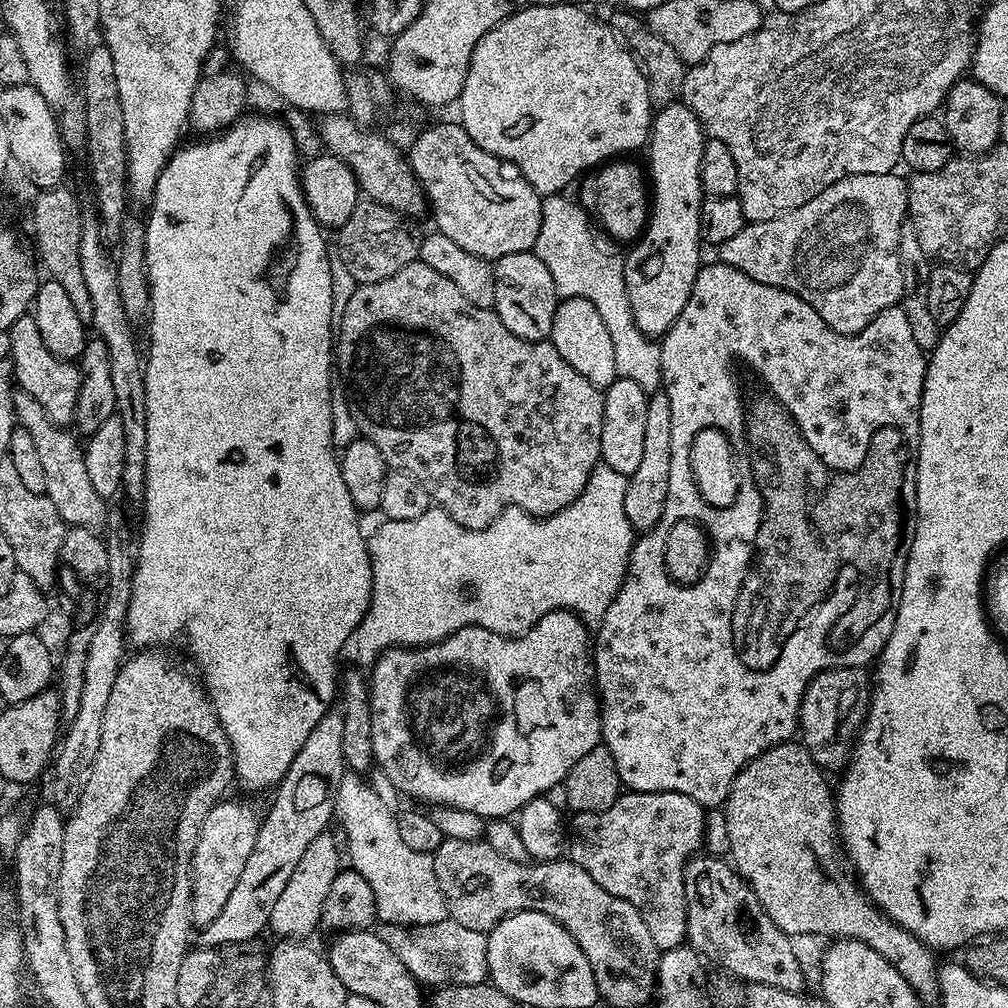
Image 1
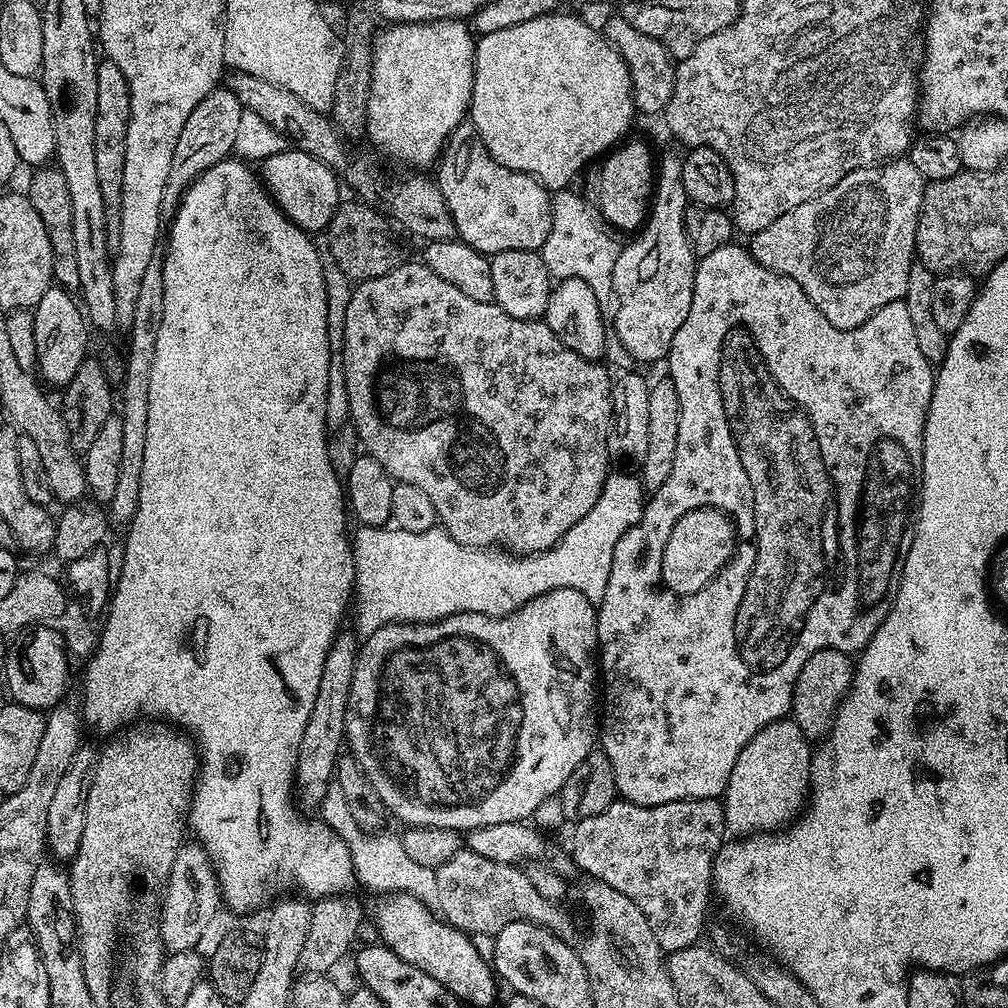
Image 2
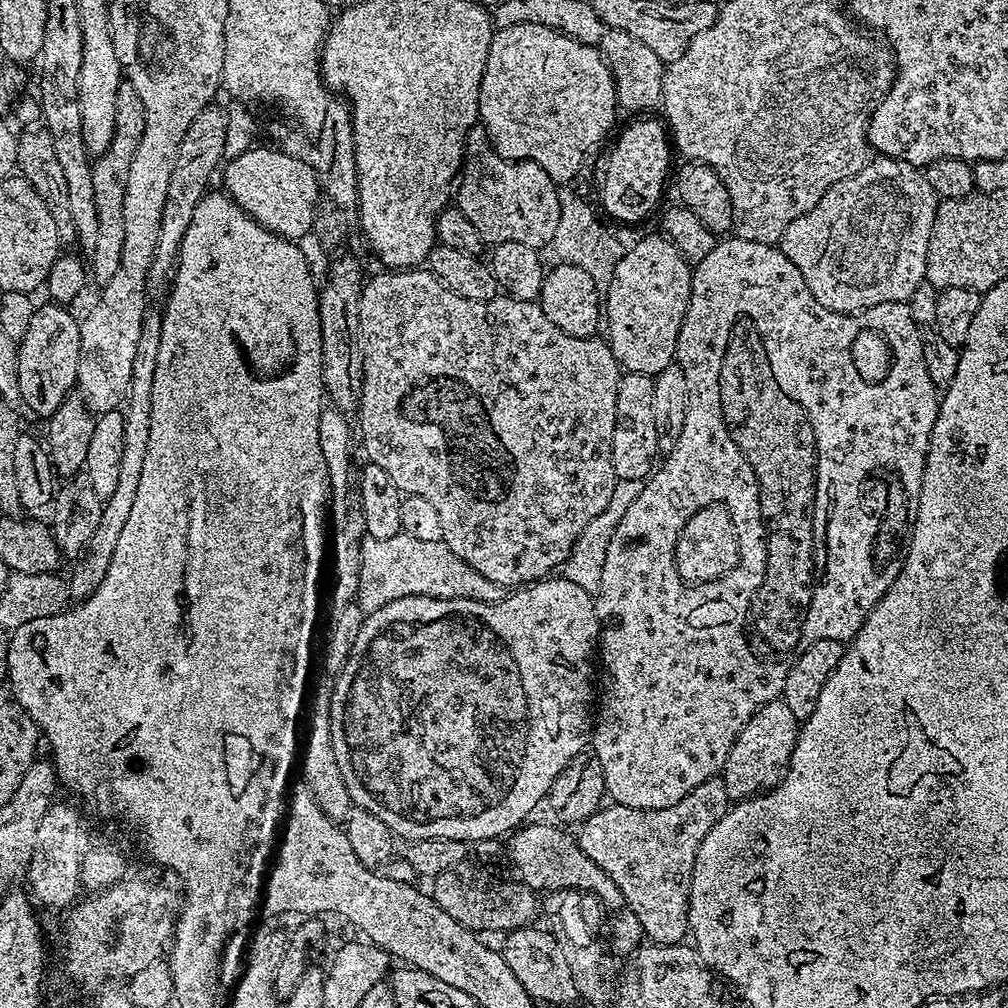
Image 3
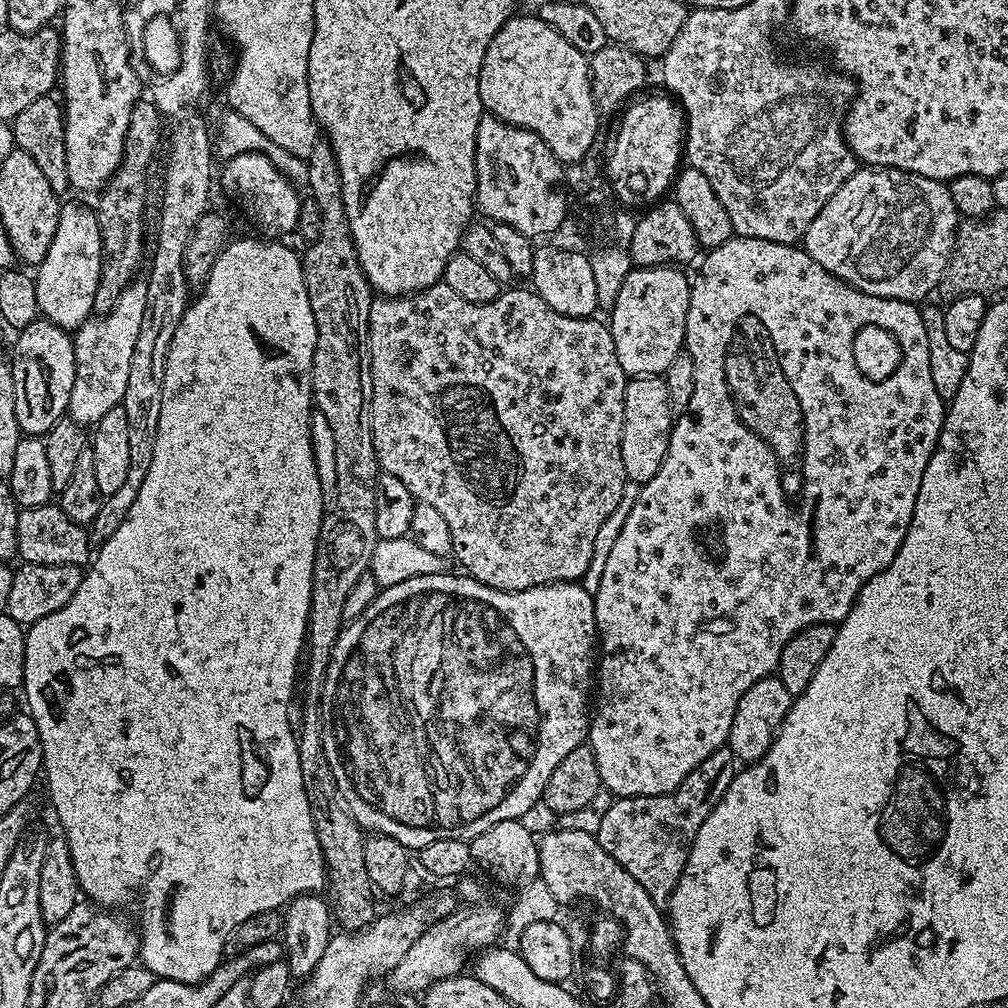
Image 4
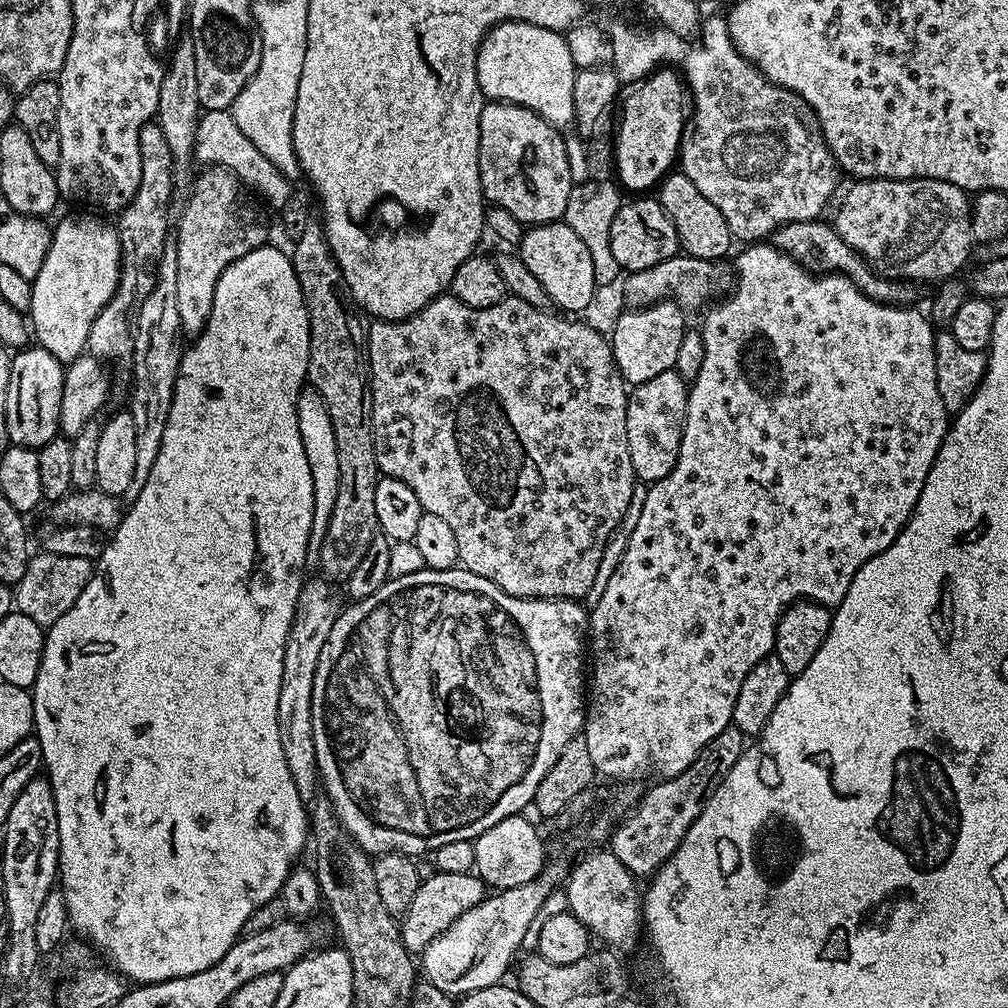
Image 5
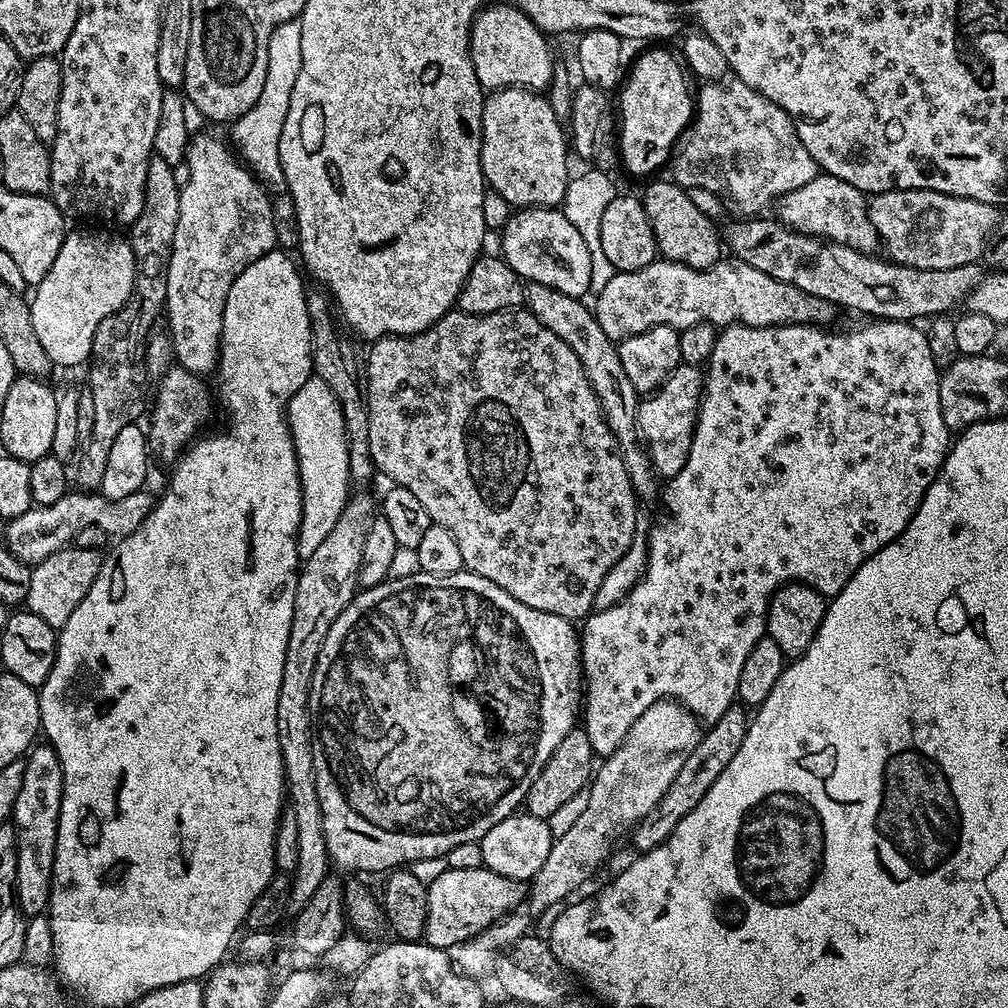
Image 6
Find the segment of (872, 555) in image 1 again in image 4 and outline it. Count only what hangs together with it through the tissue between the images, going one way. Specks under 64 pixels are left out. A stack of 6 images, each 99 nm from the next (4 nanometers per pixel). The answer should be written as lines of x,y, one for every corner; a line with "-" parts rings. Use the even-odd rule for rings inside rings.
733,235
731,240
722,242
722,246
707,249
705,256
708,257
704,261
702,261
703,259
699,261
701,264
700,269
696,272
696,277
693,275
690,280
692,285
690,310
686,310
686,334
684,335
685,349
690,354
690,358
694,358
694,394
690,398
687,408
679,413
678,419
672,425
666,458
662,462
658,474
654,474
654,478
650,478
650,482
640,485
638,498
622,526
622,531
618,533
618,539
614,541
614,547
610,549
610,558
606,558
606,570
602,570
602,582
594,595
596,635
598,637
598,691
594,696
594,715
588,725
586,740
587,743
591,744
592,753
598,762
601,785
607,791
609,788
613,792
611,795
616,798
621,796
661,796
674,791
682,782
682,778
686,778
686,774
690,774
690,770
694,770
694,766
706,762
706,758
710,758
710,754
714,754
714,750
727,745
730,726
734,722
734,710
738,706
738,698
742,698
742,694
746,694
746,690
750,690
750,686
754,686
754,682
773,675
779,669
780,655
786,646
786,642
790,642
790,638
794,638
794,634
798,634
803,628
809,628
815,624
836,626
846,618
846,614
850,614
862,586
866,582
870,582
870,578
874,578
874,574
878,574
892,565
894,554
898,554
898,550
906,538
906,530
910,526
914,506
918,502
918,486
922,486
922,474
930,462
932,451
936,448
940,431
944,425
946,402
940,397
938,390
934,390
934,377
930,375
930,350
926,338
926,326
920,317
921,309
915,303
907,300
882,298
852,288
838,277
822,270
822,266
818,266
818,262
814,262
814,258
810,258
810,254
796,244
779,244
762,238
-
712,522
720,522
722,526
724,557
720,561
711,560
707,550
700,545
700,540
696,537
699,532
706,531

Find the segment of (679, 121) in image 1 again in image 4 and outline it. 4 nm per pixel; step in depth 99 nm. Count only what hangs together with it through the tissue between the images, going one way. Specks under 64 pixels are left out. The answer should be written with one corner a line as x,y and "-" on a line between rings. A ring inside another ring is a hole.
661,266
659,268
637,268
633,267
631,272
626,274
626,278
622,282
622,288
618,290
618,298
614,302
614,306
610,310
610,327
612,329
612,337
614,338
614,350
618,354
618,362
622,365
625,377
635,378
637,376
659,376
663,377
664,371
670,366
670,362
674,362
674,358
678,358
680,352
685,351
684,335
686,334
686,310
690,310
690,290
692,285
689,277
683,276
681,269
676,266

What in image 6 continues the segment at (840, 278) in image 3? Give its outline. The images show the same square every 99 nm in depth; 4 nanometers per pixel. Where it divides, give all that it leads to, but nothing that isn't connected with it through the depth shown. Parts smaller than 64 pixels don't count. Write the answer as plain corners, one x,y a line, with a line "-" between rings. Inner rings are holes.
925,188
877,192
869,199
868,213
881,245
897,264
911,268
946,270
977,263
983,257
988,235
1000,221
997,205

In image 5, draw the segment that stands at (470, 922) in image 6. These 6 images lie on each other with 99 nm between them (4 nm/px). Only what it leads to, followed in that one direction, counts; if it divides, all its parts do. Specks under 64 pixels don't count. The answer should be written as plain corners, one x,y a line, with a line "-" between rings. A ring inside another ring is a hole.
436,871
432,877
421,880
417,893
413,896
413,901
402,915
400,924
400,937
403,938
409,953
423,952
426,945
434,942
434,938
441,936
459,916
466,914
466,910
482,903
485,895
485,882
472,872
446,874

